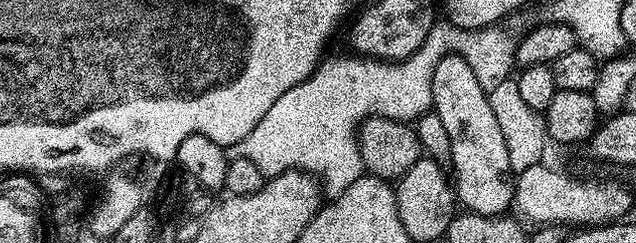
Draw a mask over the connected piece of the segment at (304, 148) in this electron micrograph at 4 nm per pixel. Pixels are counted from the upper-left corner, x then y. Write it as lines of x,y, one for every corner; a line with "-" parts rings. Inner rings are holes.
440,19
433,25
430,35
426,35
422,47
418,47
418,51
414,51
402,61
377,61
358,55
336,57
333,61
321,60
305,81
290,87
290,91
286,91
282,99
277,99
274,107
270,107
270,111
266,111
262,119
258,119
258,127
254,127
254,131
250,131
246,139
234,146
235,156
250,159
250,163
255,163
265,178
276,177
279,173
291,169
301,169
303,173
310,173
319,180
323,192
329,198
336,197
342,191
346,191
350,183
365,176
358,136
362,121
367,117
385,117
408,123
419,119
423,113
432,109
432,80
434,67
438,67
438,59
442,59
448,53
462,55
466,63
474,67
478,83
482,83
482,87
489,91
495,91
507,79
508,72
514,69
516,41
503,29
504,27
503,24
497,23
487,25
485,29
463,29
447,19

